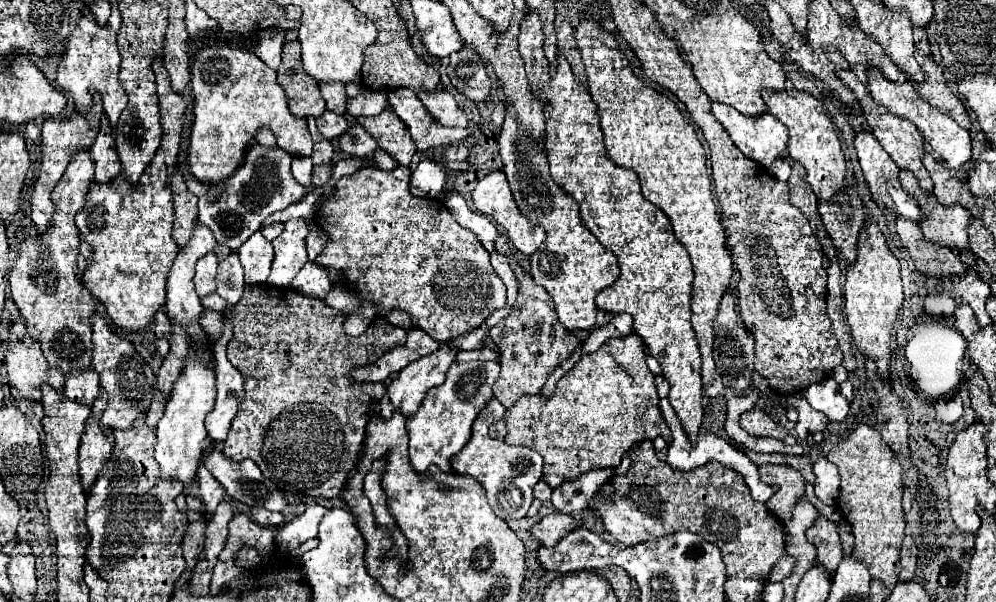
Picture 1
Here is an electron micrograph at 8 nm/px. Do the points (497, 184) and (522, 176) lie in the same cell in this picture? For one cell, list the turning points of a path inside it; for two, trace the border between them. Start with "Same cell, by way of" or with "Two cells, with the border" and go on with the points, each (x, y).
Two cells, with the border (502, 170), (509, 181), (510, 189), (520, 213), (524, 214), (525, 218), (528, 218), (531, 222), (542, 226), (546, 232), (545, 241), (530, 257)

